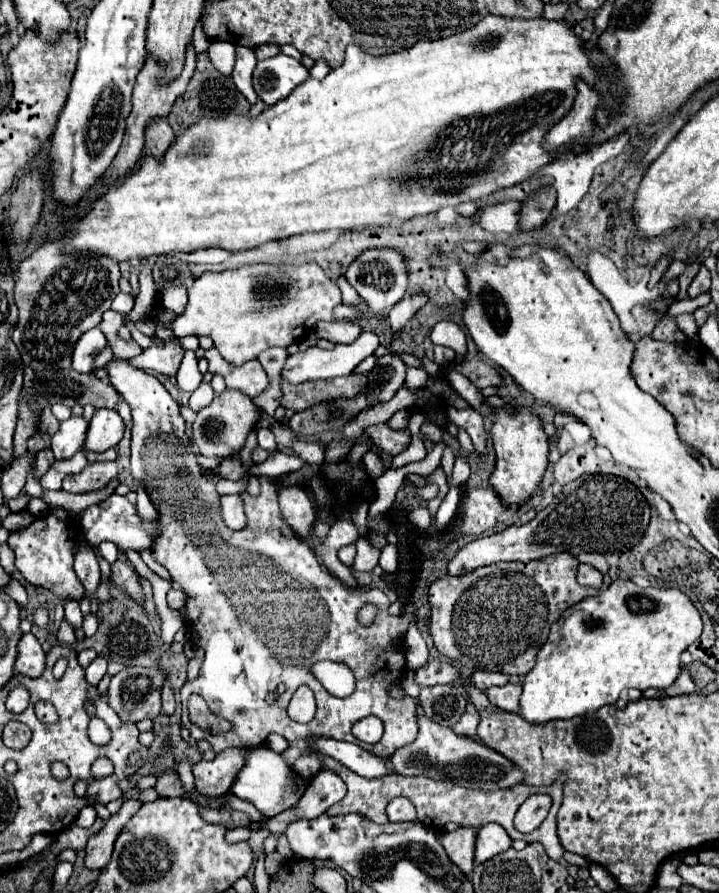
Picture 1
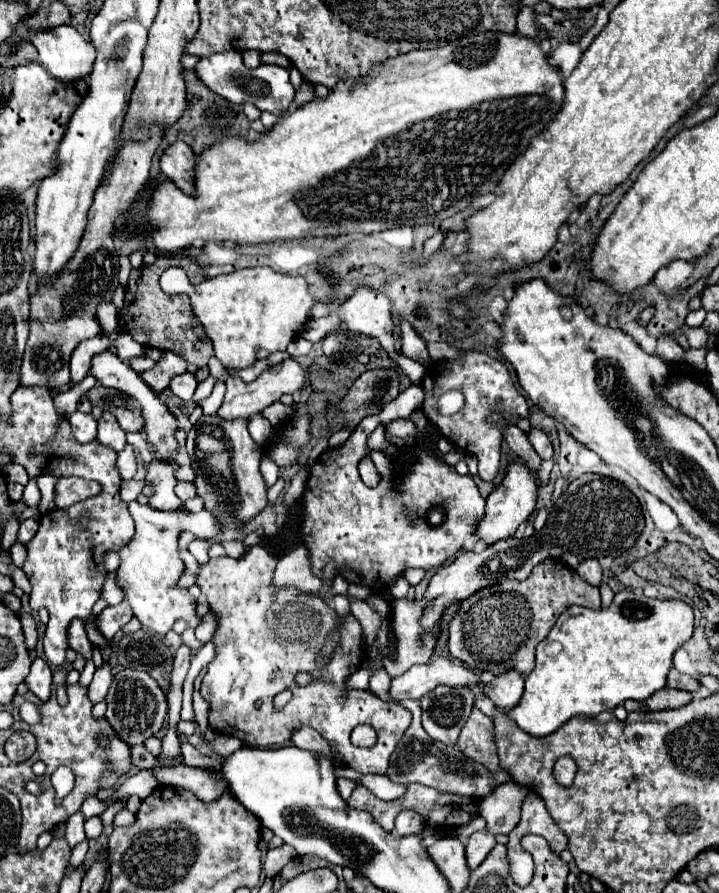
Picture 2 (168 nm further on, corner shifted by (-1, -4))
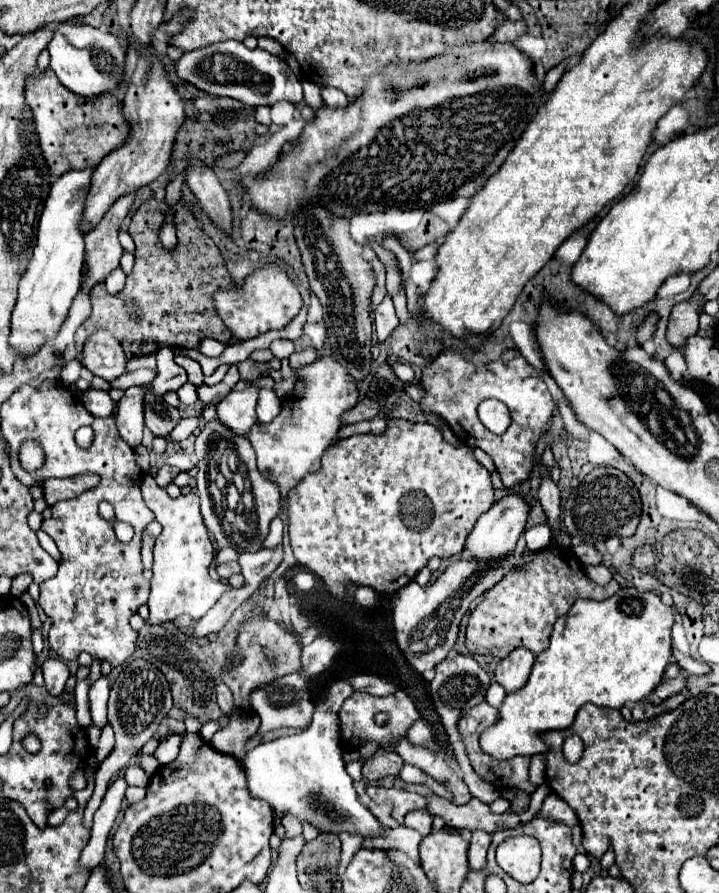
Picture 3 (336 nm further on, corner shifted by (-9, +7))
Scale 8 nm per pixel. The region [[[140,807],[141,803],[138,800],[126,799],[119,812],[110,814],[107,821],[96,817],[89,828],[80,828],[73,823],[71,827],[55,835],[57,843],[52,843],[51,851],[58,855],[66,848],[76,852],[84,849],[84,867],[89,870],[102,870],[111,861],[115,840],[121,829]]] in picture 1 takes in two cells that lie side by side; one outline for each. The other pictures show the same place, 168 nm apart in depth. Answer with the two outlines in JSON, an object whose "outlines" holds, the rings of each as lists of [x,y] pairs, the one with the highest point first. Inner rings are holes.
{"outlines":[[[[134,799],[124,800],[123,806],[116,814],[110,814],[109,820],[102,826],[99,833],[93,834],[84,847],[84,867],[89,870],[102,870],[111,861],[114,844],[117,836],[121,833],[121,829],[132,816],[137,813],[141,807],[141,803]]],[[[96,817],[95,822],[89,828],[80,828],[80,826],[73,823],[71,827],[55,835],[57,843],[52,843],[50,847],[51,851],[53,854],[58,855],[66,848],[71,848],[72,850],[76,850],[76,852],[84,849],[89,837],[99,833],[105,823],[106,821],[99,817]]]]}

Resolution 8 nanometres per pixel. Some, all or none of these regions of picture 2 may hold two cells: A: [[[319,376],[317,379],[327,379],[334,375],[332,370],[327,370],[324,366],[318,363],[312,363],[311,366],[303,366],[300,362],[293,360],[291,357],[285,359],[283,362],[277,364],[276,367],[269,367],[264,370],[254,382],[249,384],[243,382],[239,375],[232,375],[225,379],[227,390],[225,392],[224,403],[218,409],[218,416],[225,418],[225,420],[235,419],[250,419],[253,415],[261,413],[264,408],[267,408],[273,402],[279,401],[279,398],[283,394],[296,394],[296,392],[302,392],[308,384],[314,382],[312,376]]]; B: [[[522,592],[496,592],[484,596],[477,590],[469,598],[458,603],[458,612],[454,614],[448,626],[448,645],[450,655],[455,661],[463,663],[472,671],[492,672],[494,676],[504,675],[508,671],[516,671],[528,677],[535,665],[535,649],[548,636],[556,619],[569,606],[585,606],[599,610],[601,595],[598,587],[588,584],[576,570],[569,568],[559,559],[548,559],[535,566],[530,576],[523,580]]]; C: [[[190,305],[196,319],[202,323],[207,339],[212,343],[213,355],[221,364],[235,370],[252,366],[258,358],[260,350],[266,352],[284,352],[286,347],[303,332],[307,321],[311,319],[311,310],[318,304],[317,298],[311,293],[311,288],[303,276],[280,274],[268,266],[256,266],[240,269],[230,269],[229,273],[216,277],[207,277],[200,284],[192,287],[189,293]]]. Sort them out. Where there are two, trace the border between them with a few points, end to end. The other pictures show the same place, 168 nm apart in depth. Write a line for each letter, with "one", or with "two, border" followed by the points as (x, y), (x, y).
A: one
B: one
C: one

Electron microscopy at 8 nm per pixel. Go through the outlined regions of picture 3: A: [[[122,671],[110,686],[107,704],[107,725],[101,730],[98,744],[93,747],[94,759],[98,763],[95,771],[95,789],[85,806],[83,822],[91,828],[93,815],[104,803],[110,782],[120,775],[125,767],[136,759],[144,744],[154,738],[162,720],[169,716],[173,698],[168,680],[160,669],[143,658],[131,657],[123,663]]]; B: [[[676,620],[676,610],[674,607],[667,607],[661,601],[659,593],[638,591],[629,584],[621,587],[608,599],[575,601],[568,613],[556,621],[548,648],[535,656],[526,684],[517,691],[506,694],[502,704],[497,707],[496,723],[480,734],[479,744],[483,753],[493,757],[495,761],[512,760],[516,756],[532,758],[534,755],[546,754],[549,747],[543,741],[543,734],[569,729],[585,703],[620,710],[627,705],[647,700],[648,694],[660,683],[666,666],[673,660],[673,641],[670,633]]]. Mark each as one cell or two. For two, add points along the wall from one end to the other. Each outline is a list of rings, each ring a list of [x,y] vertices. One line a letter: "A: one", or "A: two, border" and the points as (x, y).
A: two, border (107, 724), (111, 726), (114, 745), (100, 765)
B: one

